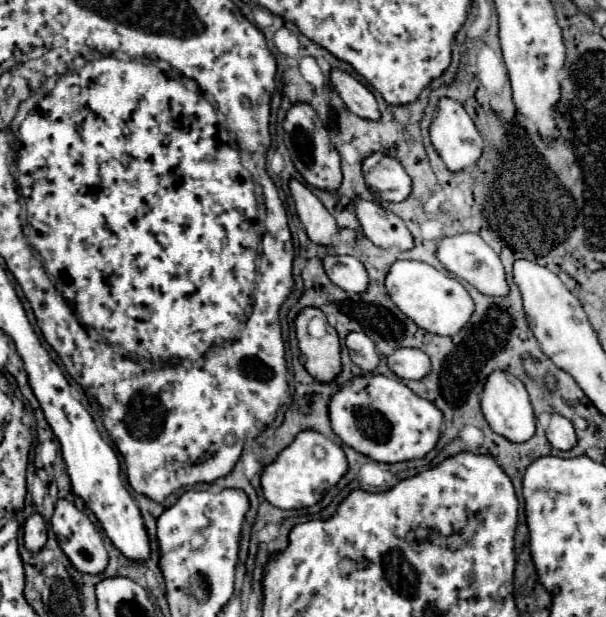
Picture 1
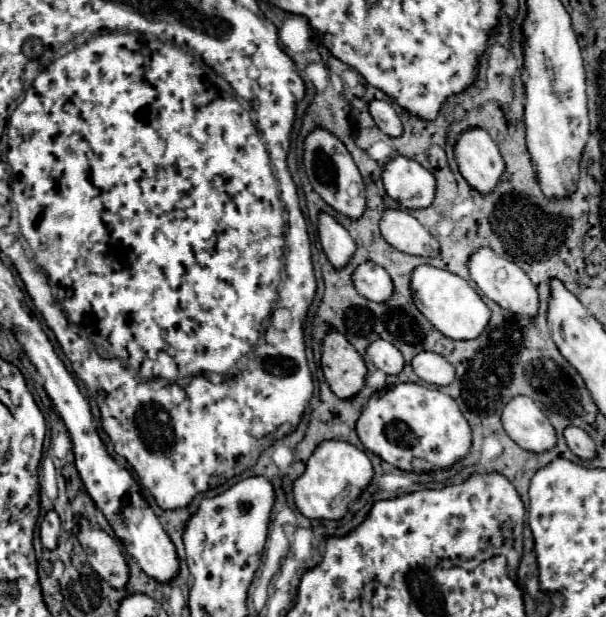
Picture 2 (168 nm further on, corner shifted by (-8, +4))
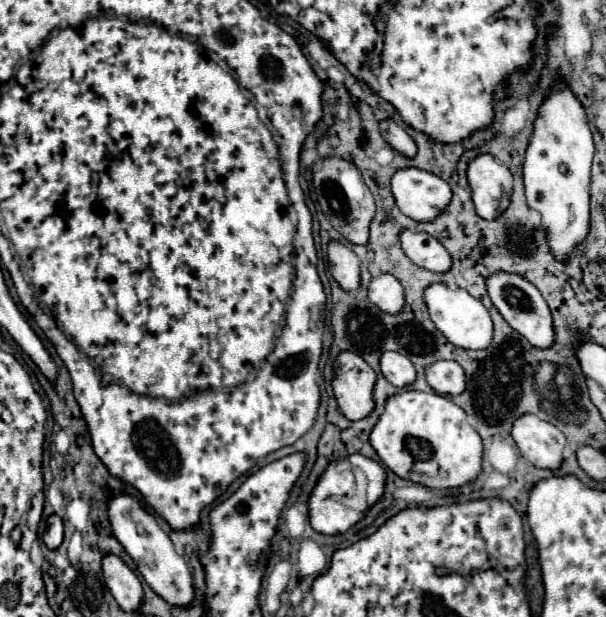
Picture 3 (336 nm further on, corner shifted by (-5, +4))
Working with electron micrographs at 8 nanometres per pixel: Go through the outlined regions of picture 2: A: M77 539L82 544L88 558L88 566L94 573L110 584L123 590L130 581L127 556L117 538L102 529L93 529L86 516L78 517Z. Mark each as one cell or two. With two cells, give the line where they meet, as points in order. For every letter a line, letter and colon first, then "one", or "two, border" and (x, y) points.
A: one

